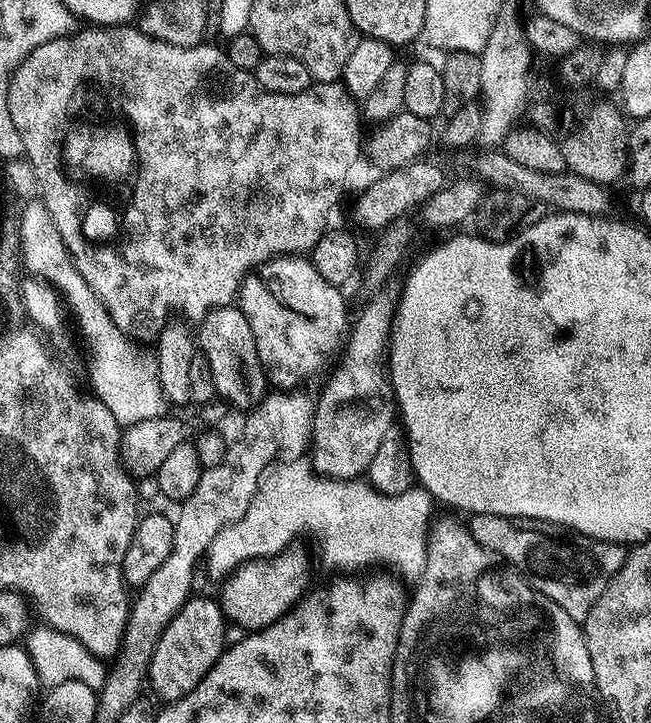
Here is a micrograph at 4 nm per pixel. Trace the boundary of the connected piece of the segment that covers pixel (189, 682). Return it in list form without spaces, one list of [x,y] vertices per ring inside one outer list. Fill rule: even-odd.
[[[208,594],[189,596],[182,610],[174,614],[174,618],[162,630],[154,646],[154,654],[148,661],[146,673],[150,688],[152,684],[151,691],[161,701],[171,702],[190,694],[190,690],[194,690],[194,686],[198,686],[198,682],[206,678],[214,662],[218,662],[225,650],[224,624],[226,625],[226,617],[219,599]]]

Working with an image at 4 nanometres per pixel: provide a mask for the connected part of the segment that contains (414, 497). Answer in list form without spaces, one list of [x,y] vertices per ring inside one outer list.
[[[288,459],[273,465],[265,472],[246,514],[238,522],[226,526],[214,538],[206,553],[208,571],[212,574],[232,574],[247,561],[279,555],[291,545],[288,543],[295,536],[313,536],[320,540],[320,560],[328,568],[337,568],[340,572],[356,572],[359,568],[385,564],[398,575],[405,576],[409,582],[419,578],[426,566],[430,525],[433,523],[434,501],[429,492],[414,486],[397,496],[383,496],[363,479],[326,480],[317,476],[309,463],[300,464],[294,460],[286,460]]]

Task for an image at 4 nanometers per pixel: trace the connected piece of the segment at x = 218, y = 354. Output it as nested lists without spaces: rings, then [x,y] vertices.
[[[239,306],[217,308],[199,328],[198,348],[210,362],[217,397],[235,411],[237,408],[240,414],[257,408],[270,391],[270,381],[254,342],[254,330],[250,330],[250,322],[244,311]]]

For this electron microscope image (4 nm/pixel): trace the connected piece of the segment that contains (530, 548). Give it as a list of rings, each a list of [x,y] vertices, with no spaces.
[[[475,514],[469,520],[472,521],[467,521],[468,533],[487,552],[494,553],[505,565],[519,572],[537,592],[562,606],[562,610],[577,622],[584,621],[590,610],[594,610],[598,598],[602,598],[608,583],[624,565],[625,545],[595,540],[558,524],[498,514]]]

